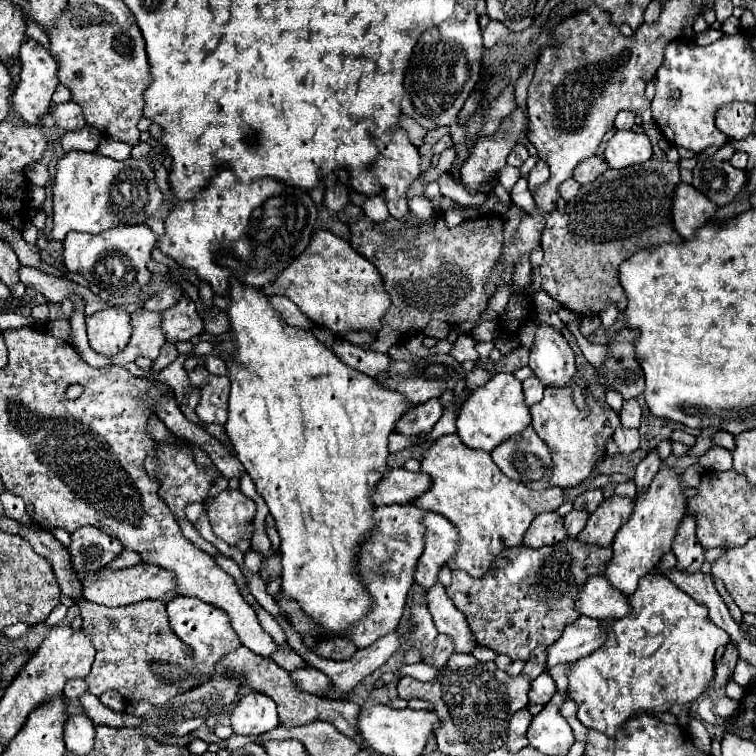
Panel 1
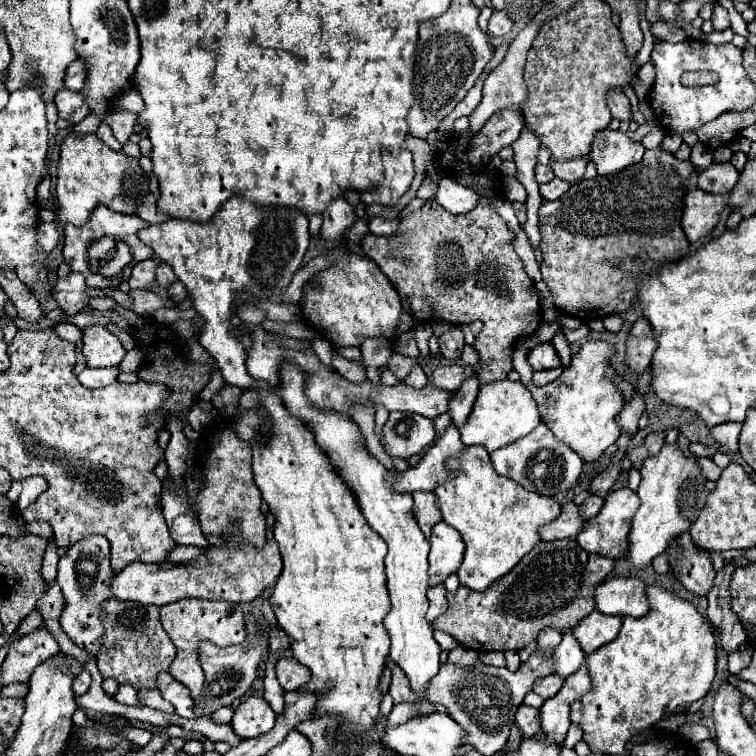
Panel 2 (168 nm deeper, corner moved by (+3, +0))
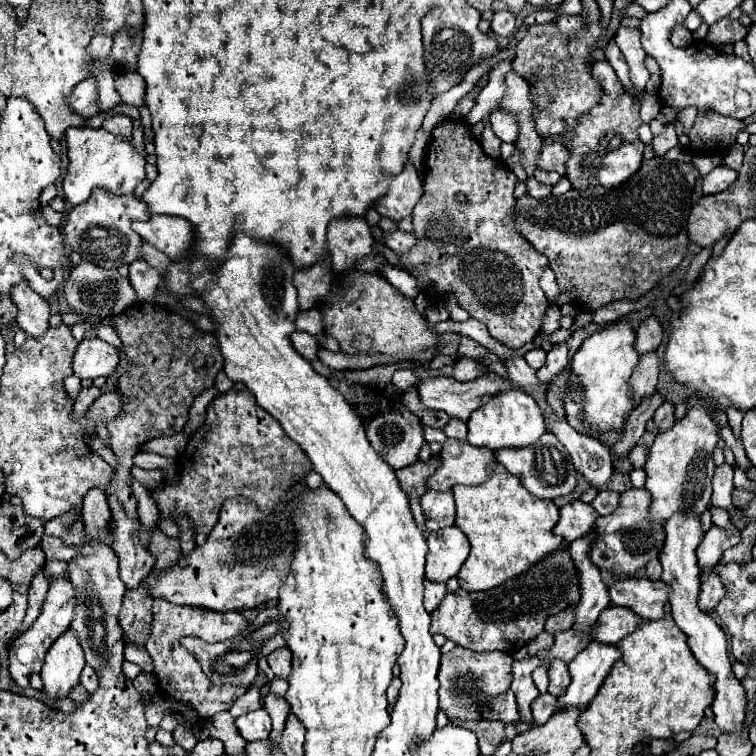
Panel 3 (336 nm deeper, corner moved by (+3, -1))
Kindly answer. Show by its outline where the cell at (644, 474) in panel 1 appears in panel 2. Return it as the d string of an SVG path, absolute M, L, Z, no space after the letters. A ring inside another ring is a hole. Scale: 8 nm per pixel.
M651 432L647 438L645 438L645 446L649 450L649 454L657 454L661 450L661 446L665 444L665 432Z

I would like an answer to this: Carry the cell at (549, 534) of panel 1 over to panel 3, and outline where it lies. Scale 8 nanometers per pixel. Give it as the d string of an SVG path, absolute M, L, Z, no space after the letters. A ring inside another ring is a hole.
M583 501L567 503L559 509L559 513L561 513L561 517L559 517L559 523L555 525L553 533L563 537L567 543L587 535L593 529L593 523L599 515L599 513L595 513L595 509L589 503L583 503Z

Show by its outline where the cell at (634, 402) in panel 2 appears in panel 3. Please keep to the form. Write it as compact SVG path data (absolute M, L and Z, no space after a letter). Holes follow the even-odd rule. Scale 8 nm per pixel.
M647 353L641 357L639 365L633 369L633 375L629 379L631 393L633 393L633 407L639 407L645 397L651 397L655 393L659 375L659 359L655 353Z

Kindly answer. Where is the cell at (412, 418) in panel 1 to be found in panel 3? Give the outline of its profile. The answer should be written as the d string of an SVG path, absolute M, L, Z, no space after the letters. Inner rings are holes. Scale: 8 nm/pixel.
M403 405L375 415L367 425L367 437L395 471L413 465L425 443L421 419Z

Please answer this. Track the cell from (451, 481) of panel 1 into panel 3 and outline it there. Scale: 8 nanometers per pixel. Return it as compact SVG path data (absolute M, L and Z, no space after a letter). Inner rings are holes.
M495 463L493 467L495 469L485 483L473 487L453 487L457 505L455 525L467 535L471 543L471 553L457 575L459 585L467 591L493 589L503 581L523 573L549 551L563 547L563 539L551 533L553 525L559 521L559 509L553 505L553 501L537 499L535 495L527 493L521 481L501 463Z

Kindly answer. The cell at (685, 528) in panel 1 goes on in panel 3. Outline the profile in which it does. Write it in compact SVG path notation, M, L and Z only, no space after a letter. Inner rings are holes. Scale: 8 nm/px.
M705 567L701 571L701 591L699 591L699 609L713 611L715 605L725 597L725 585L713 567Z

